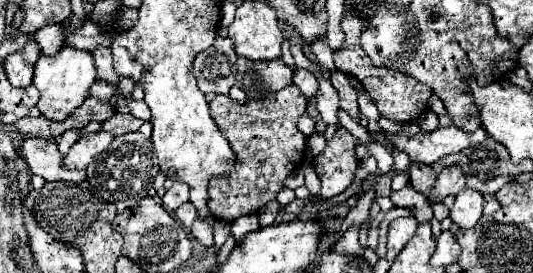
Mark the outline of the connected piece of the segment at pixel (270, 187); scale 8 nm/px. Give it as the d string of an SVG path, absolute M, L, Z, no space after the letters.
M291 83L273 95L247 101L245 105L233 101L229 95L215 95L209 105L211 117L223 137L231 143L237 159L231 173L209 179L207 205L213 217L231 223L243 215L257 213L261 207L275 201L277 193L283 189L285 177L301 165L307 137L297 129L297 121L307 109L307 99Z

